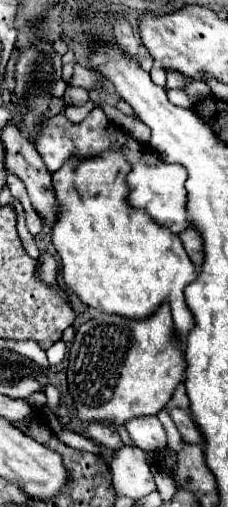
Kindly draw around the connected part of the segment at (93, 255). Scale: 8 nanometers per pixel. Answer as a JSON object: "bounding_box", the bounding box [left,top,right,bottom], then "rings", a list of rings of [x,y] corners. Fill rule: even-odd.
{"bounding_box":[53,153,197,341],"rings":[[[121,153],[69,159],[57,173],[53,173],[53,185],[59,201],[59,217],[53,225],[53,245],[63,263],[63,281],[65,287],[85,305],[101,313],[121,315],[127,319],[147,319],[167,301],[173,313],[173,335],[183,341],[183,337],[195,327],[193,313],[183,299],[183,287],[197,277],[197,269],[187,257],[177,235],[161,229],[161,225],[153,223],[147,213],[127,207],[127,173],[129,163],[121,157]]]}

